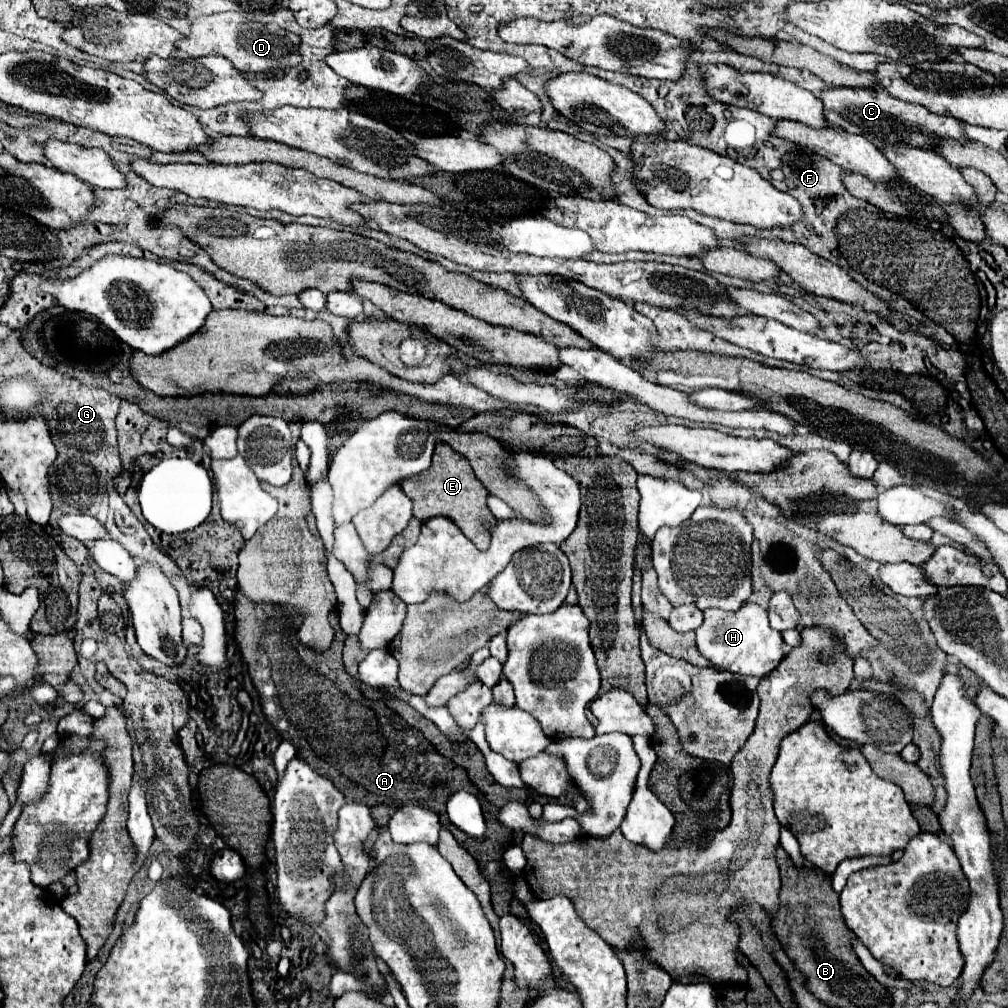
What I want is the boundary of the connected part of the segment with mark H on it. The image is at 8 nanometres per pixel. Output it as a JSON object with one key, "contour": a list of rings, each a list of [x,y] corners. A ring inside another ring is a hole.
{"contour":[[[744,603],[734,613],[722,609],[706,609],[704,623],[696,629],[696,645],[698,651],[714,667],[740,675],[764,677],[784,659],[782,635],[770,627],[768,611],[756,603]]]}

